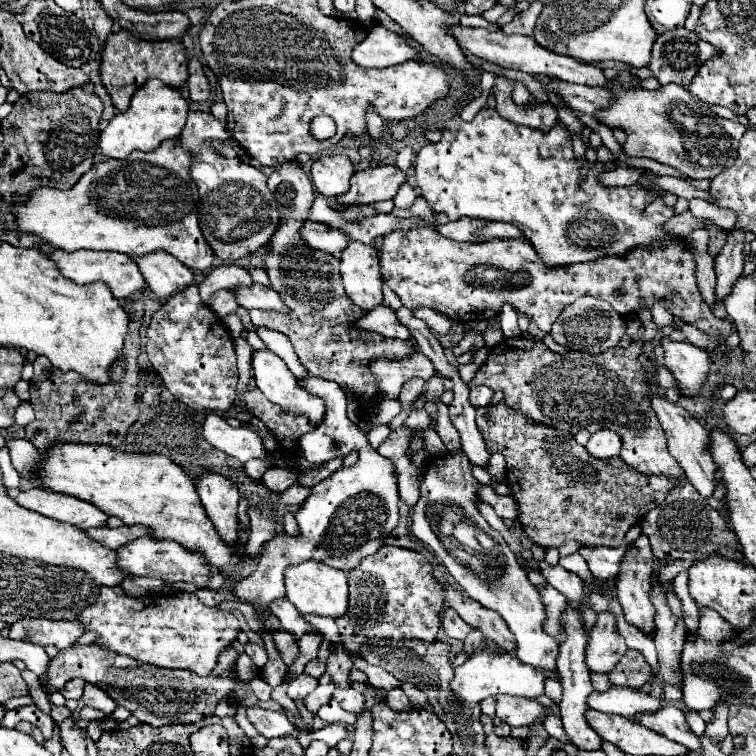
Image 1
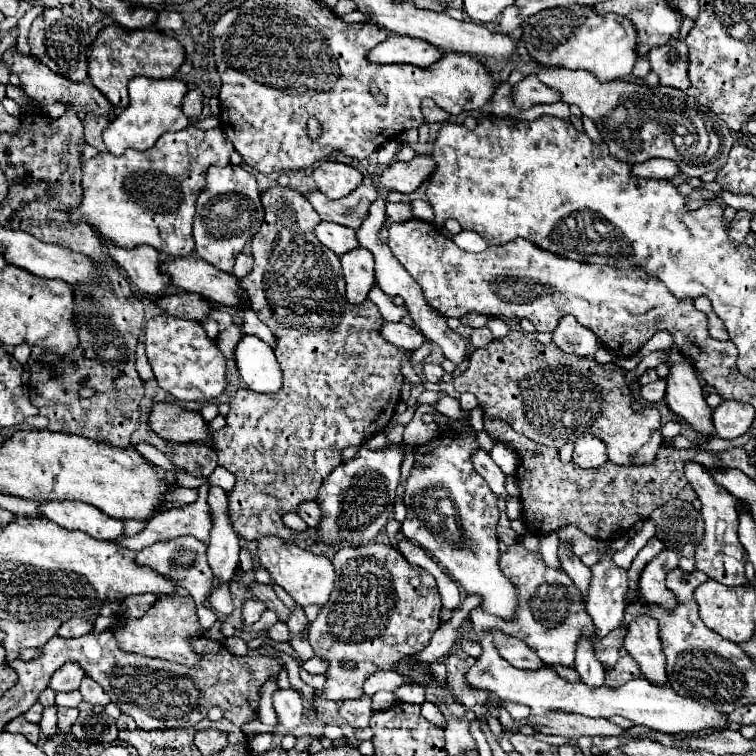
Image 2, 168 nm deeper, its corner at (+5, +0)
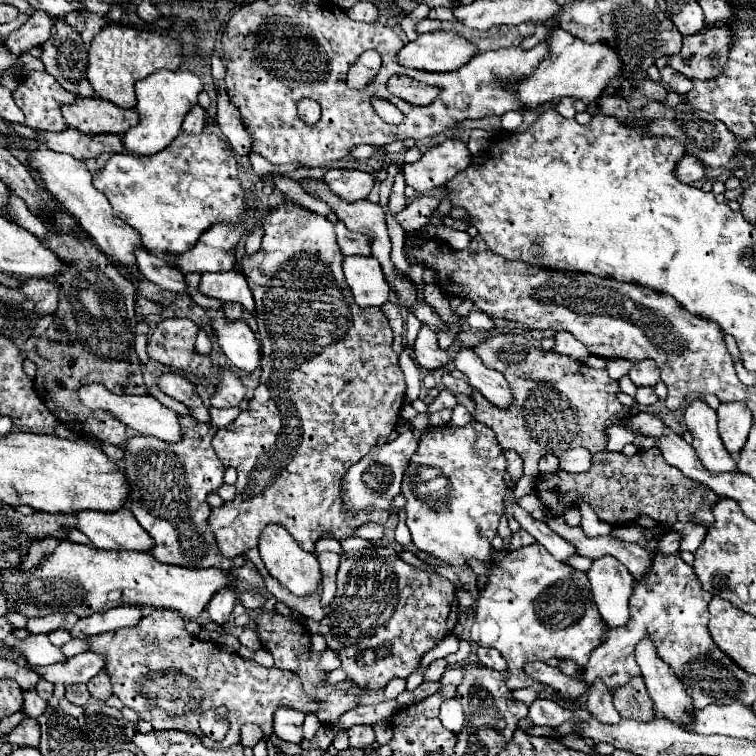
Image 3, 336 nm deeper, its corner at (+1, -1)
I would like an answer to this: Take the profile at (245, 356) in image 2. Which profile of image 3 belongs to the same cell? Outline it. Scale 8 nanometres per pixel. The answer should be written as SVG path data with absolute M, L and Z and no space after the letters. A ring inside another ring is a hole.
M212 319L210 329L214 331L220 349L234 367L252 373L260 365L258 341L244 319Z

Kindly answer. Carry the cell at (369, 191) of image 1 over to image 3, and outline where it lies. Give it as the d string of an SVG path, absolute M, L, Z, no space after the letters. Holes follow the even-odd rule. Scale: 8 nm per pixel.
M446 139L442 145L432 147L416 163L402 165L404 179L418 193L428 193L436 187L444 187L456 173L464 171L472 163L472 155L464 141Z

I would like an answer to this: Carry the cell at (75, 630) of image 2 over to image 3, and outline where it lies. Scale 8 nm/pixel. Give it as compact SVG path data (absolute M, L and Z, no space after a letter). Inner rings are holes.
M130 605L130 607L114 607L110 611L94 613L86 619L80 619L72 627L72 637L90 637L90 635L102 635L106 631L116 631L120 627L134 627L142 619L142 607Z

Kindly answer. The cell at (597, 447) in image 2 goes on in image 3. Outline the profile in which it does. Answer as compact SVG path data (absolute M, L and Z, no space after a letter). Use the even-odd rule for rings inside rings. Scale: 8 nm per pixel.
M582 447L568 449L560 455L560 469L566 473L584 473L590 469L590 465L592 465L592 455Z

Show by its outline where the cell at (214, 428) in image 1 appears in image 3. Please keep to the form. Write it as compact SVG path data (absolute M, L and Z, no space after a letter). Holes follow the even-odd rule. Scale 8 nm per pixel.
M92 383L92 385L80 389L80 401L88 409L102 409L102 411L114 415L114 419L118 419L120 423L124 423L126 427L130 427L130 429L134 429L142 435L154 435L154 437L158 437L162 441L168 441L168 443L180 441L178 415L150 395L140 395L140 397L138 395L114 395L106 387L102 387L98 383Z

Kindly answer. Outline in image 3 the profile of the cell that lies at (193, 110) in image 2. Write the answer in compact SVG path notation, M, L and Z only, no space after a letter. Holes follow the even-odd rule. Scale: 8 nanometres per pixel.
M196 105L196 107L186 115L186 119L184 119L184 123L182 123L182 131L188 133L188 135L198 135L198 133L204 131L204 127L206 127L206 111L204 111L200 105Z

